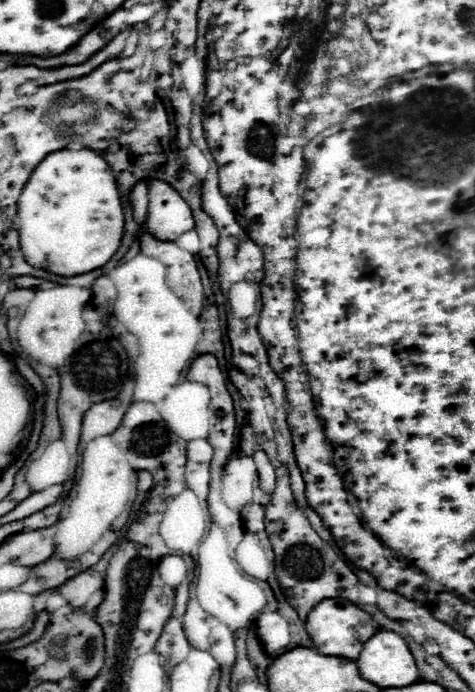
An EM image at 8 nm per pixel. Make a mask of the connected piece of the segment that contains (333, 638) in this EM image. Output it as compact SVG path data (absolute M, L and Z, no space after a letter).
M332 598L332 600L322 600L316 608L312 608L312 612L308 614L308 620L306 620L306 630L320 654L356 660L360 656L364 642L376 634L378 626L376 626L374 618L368 612L364 612L362 608L358 608L356 604L352 604L344 598Z

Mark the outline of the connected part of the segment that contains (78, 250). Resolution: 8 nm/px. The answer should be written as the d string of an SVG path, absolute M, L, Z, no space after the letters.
M90 148L48 154L18 198L20 248L28 264L58 276L78 276L104 266L124 232L122 202L106 160Z

